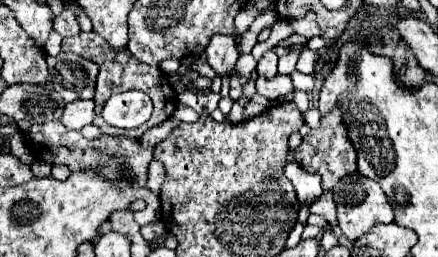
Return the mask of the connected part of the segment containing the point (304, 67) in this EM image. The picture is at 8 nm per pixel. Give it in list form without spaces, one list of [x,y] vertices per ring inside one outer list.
[[[302,48],[298,64],[296,64],[296,70],[304,72],[304,74],[312,74],[316,70],[316,52],[308,50],[308,48]]]

